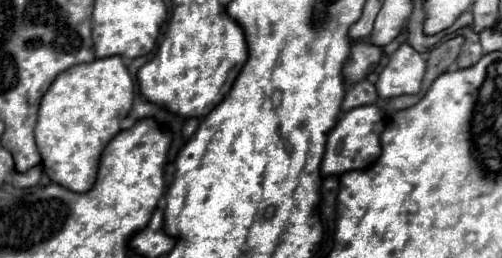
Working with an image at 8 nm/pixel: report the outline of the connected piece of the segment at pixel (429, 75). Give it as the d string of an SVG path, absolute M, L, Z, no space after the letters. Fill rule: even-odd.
M456 37L456 39L444 41L442 45L434 47L434 49L428 53L428 71L426 71L426 79L424 79L424 93L426 93L428 85L430 85L438 75L442 75L442 73L456 61L462 43L464 43L462 37Z

